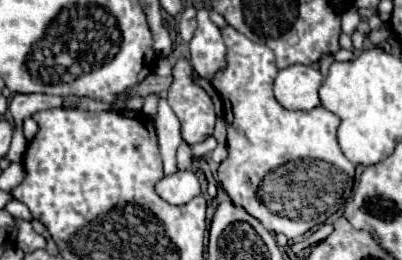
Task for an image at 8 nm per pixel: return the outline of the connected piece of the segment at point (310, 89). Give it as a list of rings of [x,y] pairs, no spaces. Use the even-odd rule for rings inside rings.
[[[289,66],[275,78],[275,98],[287,110],[311,110],[319,106],[317,90],[323,76],[313,66]]]

